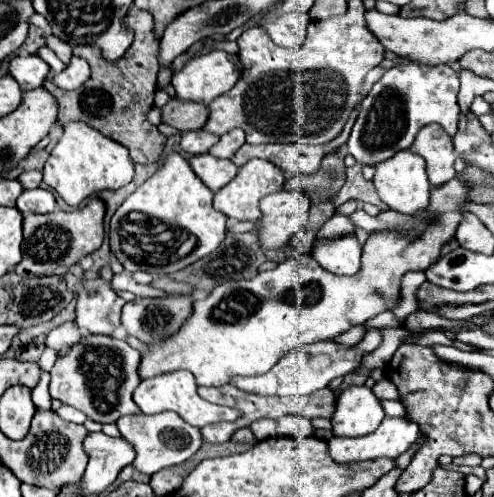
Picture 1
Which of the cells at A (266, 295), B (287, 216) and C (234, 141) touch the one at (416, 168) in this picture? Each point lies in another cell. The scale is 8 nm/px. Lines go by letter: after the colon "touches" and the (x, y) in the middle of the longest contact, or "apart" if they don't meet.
A: touches (429, 199)
B: apart
C: apart

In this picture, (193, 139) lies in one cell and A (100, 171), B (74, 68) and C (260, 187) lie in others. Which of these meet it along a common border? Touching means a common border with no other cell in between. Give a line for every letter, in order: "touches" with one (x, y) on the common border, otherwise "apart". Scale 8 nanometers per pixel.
A: apart
B: apart
C: apart

